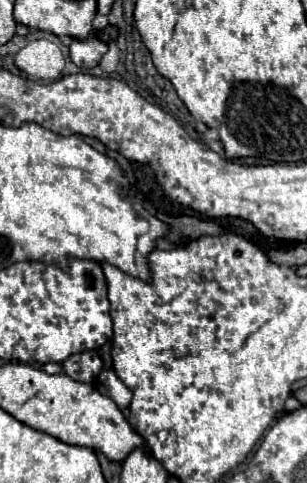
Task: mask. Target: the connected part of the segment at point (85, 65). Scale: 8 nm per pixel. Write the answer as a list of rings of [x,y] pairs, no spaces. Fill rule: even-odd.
[[[96,37],[72,39],[72,43],[70,43],[70,59],[80,69],[92,69],[92,67],[96,67],[106,51],[108,51],[106,43],[102,43]]]

